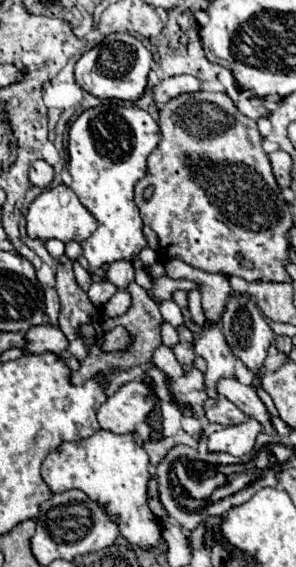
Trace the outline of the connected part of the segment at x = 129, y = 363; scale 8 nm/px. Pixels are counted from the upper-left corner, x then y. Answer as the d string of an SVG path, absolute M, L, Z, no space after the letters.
M130 283L128 287L128 293L132 295L132 307L122 315L122 317L110 318L102 317L102 330L107 332L112 327L118 327L122 325L128 333L130 333L130 345L124 349L124 351L110 351L110 353L96 353L96 355L88 355L88 359L82 361L82 367L72 375L72 383L76 385L82 385L84 381L88 381L92 375L96 375L98 371L108 371L112 367L134 367L134 365L144 365L150 361L152 357L152 351L162 345L160 341L160 323L162 323L162 317L160 317L160 311L158 311L158 305L146 295L146 291L142 287L138 287L136 283Z

